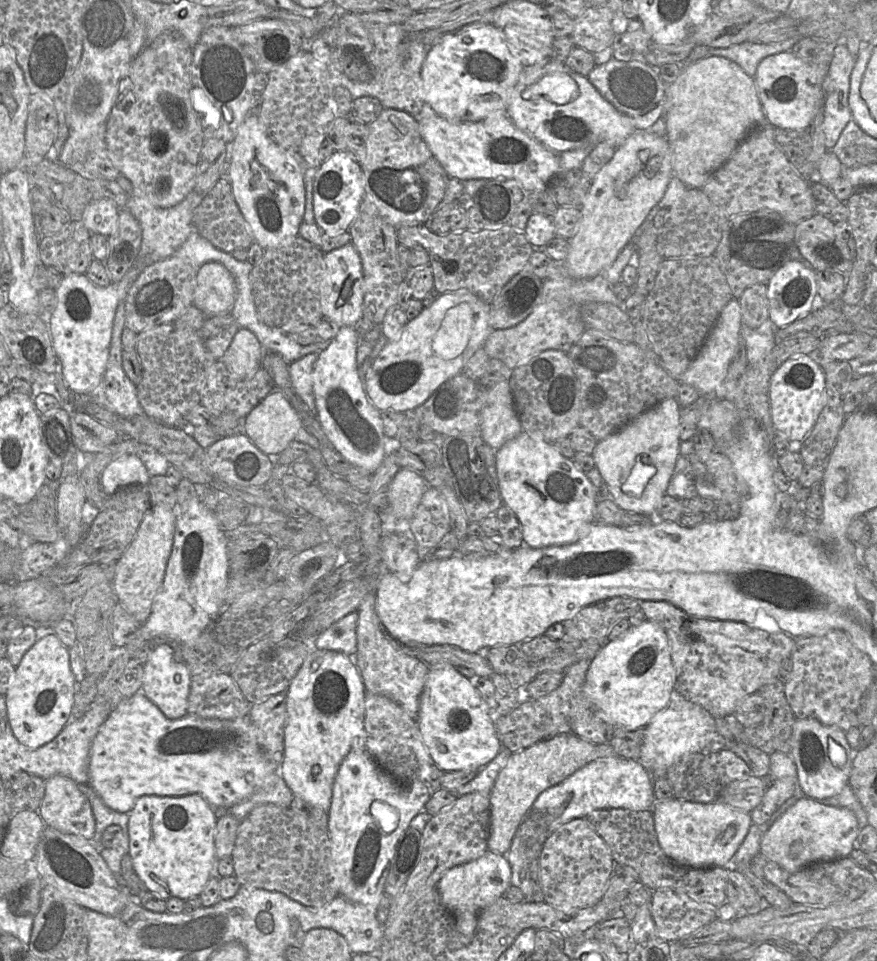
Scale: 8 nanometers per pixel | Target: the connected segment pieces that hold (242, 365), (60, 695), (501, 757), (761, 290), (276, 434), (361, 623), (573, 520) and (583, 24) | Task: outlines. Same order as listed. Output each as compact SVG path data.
M240 328L221 360L232 374L250 379L263 365L264 353L256 335Z
M53 632L40 633L38 640L15 667L14 676L5 694L9 722L16 739L29 748L38 748L53 740L72 720L77 685L70 667L68 647Z
M502 748L495 758L480 769L470 782L455 790L457 796L460 797L474 792L490 795L496 779L506 765L510 754L508 750Z
M755 284L748 287L737 300L741 309L743 326L751 329L758 328L769 319L766 285Z
M274 389L243 419L242 432L267 455L278 455L295 439L301 420L286 396Z
M367 592L357 610L357 651L352 659L367 693L386 695L417 717L420 696L430 668L423 661L407 654L400 643L388 635L376 613L375 604L374 592Z
M521 432L496 450L495 459L500 495L521 524L524 546L568 545L589 532L595 523L598 488L552 443Z
M589 6L574 19L571 38L576 47L596 53L611 46L614 35L612 13L606 8Z

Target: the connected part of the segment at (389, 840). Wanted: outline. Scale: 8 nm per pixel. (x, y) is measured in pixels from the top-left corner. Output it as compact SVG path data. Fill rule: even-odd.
M351 749L337 771L327 812L338 895L360 902L374 892L399 839L429 797L420 780L405 785L382 770L366 750Z

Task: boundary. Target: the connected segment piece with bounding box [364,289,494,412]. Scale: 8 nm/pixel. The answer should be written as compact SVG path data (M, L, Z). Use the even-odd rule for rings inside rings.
M461 289L442 294L404 327L398 340L388 341L364 378L370 401L379 411L412 412L447 380L460 374L494 329L489 325L490 303Z

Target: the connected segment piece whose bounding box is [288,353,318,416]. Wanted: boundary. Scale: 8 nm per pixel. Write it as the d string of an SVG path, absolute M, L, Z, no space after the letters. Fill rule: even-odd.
M310 353L289 363L289 373L292 388L296 395L317 416L316 402L313 392L313 370L318 353Z

